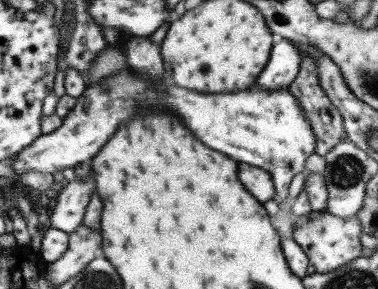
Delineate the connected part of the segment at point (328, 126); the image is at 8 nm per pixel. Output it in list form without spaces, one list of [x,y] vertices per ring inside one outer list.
[[[306,56],[300,67],[298,78],[296,78],[296,80],[286,90],[298,99],[300,105],[302,105],[302,109],[306,111],[306,116],[308,116],[309,120],[312,122],[314,135],[316,135],[316,139],[318,139],[318,144],[316,144],[316,153],[325,156],[328,155],[332,149],[336,148],[336,146],[340,145],[340,143],[348,140],[348,135],[346,133],[344,119],[340,114],[338,107],[334,106],[331,98],[321,87],[318,67],[319,65],[314,56]]]

